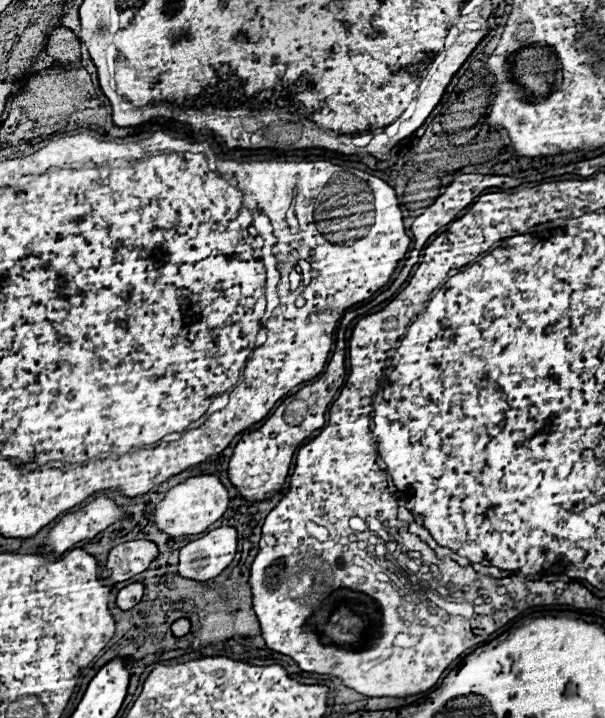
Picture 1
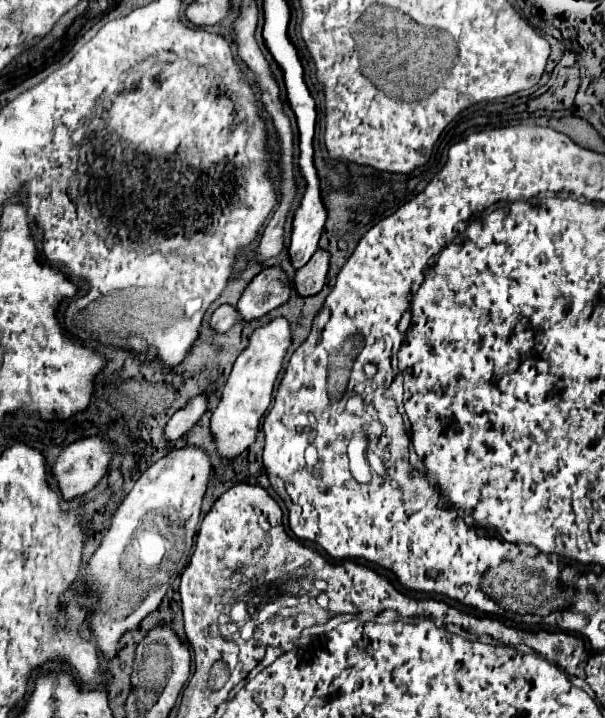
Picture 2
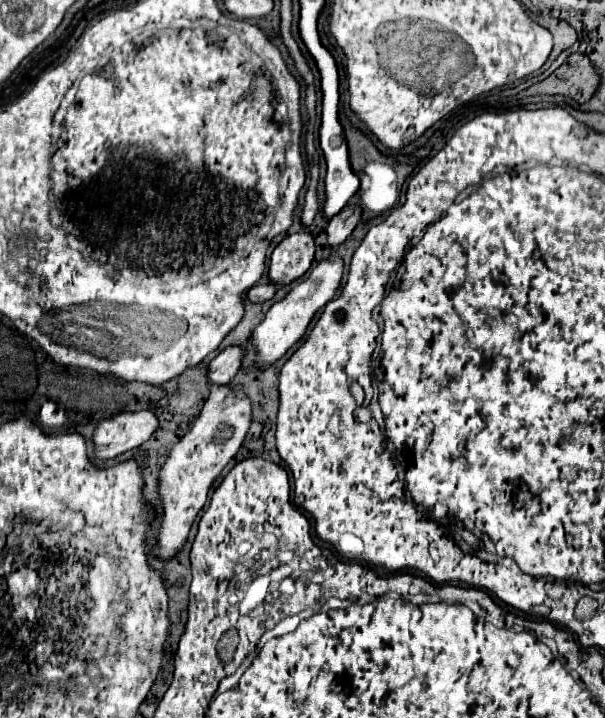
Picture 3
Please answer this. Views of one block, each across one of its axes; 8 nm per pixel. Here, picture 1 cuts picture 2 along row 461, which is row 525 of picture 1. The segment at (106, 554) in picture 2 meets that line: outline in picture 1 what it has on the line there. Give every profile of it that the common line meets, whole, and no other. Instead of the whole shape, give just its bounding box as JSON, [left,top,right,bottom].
[154,474,230,536]

